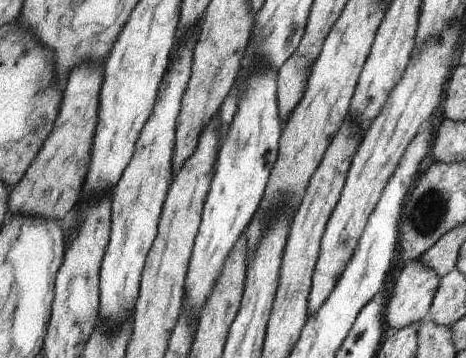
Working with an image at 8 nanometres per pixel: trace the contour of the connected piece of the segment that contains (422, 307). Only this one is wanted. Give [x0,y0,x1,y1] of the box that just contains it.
[384,259,440,333]

